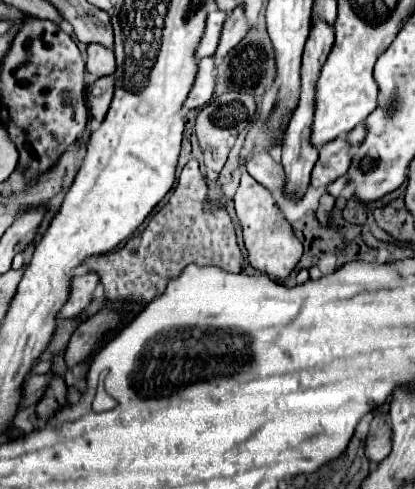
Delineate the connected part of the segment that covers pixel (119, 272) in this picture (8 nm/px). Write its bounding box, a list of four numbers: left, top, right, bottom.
[86,159,242,303]

